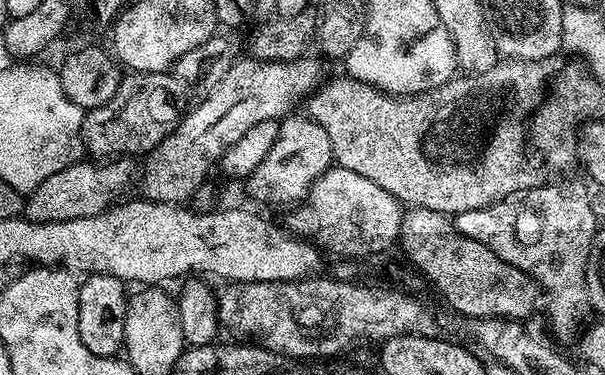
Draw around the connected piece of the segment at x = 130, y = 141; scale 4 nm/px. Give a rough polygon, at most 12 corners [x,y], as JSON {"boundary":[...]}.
{"boundary":[[213,37],[85,114],[96,161],[144,157],[232,66]]}

